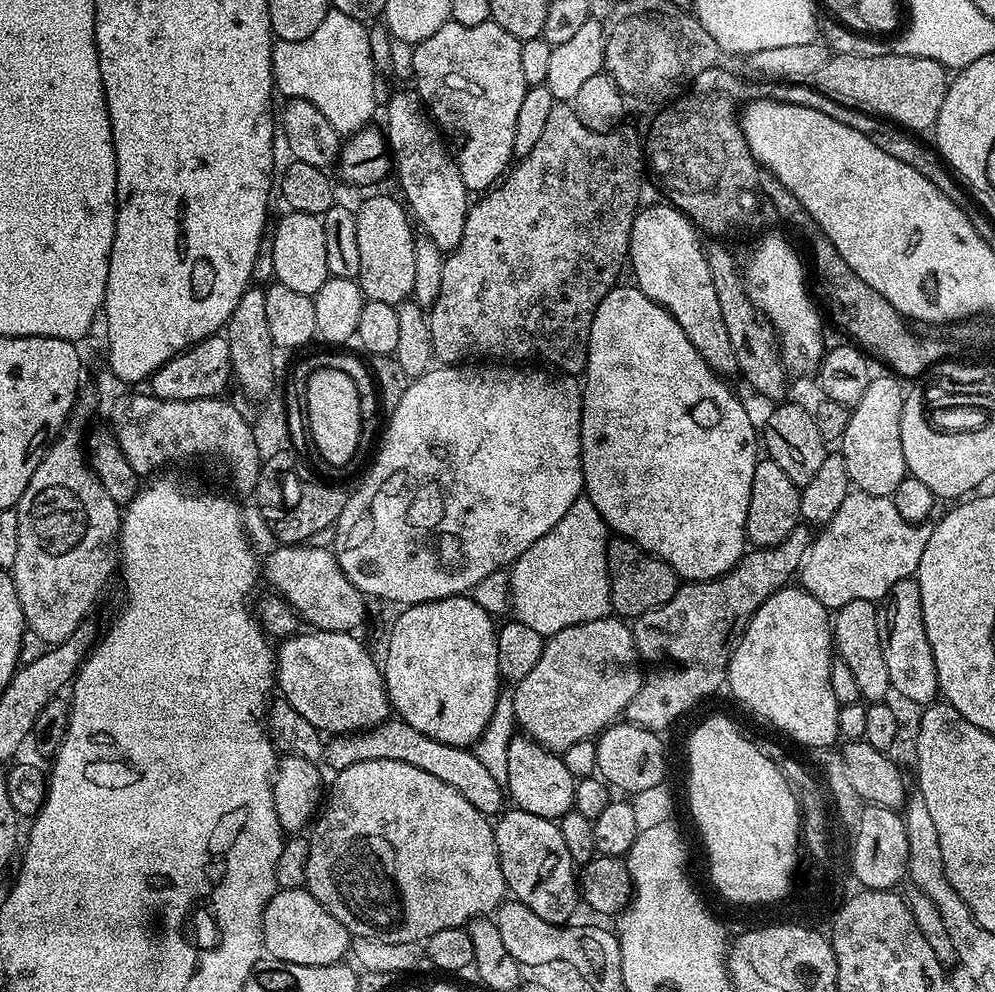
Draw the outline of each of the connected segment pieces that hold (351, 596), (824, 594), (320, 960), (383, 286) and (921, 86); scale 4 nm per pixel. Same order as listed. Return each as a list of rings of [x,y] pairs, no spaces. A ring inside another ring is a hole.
[[[316,542],[284,544],[265,559],[262,572],[273,584],[275,591],[284,597],[305,625],[321,632],[355,633],[364,620],[366,597],[342,570],[331,547],[319,548]]]
[[[859,490],[849,491],[846,502],[838,506],[838,514],[834,514],[832,521],[815,533],[812,544],[808,547],[808,555],[800,564],[799,587],[814,594],[814,598],[818,598],[818,602],[822,602],[822,606],[829,610],[844,608],[859,600],[883,601],[894,582],[915,577],[918,562],[922,562],[922,550],[926,550],[926,542],[930,542],[931,533],[931,523],[909,524],[906,518],[902,518],[892,497],[875,496]]]
[[[307,887],[282,888],[270,898],[266,910],[262,914],[262,938],[264,950],[273,961],[282,964],[301,964],[302,966],[330,966],[341,963],[350,952],[350,933],[336,921],[334,914],[310,894]]]
[[[368,196],[361,202],[360,208],[355,209],[355,213],[360,271],[358,283],[364,291],[364,299],[399,306],[411,297],[414,290],[414,246],[418,236],[417,233],[412,233],[414,224],[410,219],[409,209],[397,197],[396,200],[392,196]]]
[[[888,50],[885,56],[861,56],[856,52],[829,55],[826,66],[818,70],[814,87],[817,92],[842,106],[885,121],[893,120],[901,124],[901,129],[920,134],[916,132],[924,132],[927,128],[929,131],[935,125],[949,83],[950,76],[943,64],[930,58],[903,56],[895,50]]]

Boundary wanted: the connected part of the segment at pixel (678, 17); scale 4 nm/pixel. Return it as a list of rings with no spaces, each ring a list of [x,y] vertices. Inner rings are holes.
[[[688,10],[667,11],[625,15],[607,33],[606,74],[625,97],[644,98],[659,104],[671,102],[688,88],[696,75],[721,59],[718,42],[714,42],[710,30],[699,18],[691,16]]]

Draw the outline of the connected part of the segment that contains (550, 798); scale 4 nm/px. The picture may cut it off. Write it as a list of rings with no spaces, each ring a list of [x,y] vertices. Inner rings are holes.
[[[516,734],[512,738],[507,751],[507,775],[506,792],[515,807],[557,822],[573,811],[577,777],[566,770],[563,755],[543,748],[529,736]]]

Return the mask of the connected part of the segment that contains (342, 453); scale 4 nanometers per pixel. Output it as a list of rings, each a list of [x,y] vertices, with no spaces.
[[[315,368],[305,382],[305,410],[307,412],[307,433],[311,447],[328,464],[340,468],[356,460],[360,441],[360,407],[358,386],[342,370]]]

